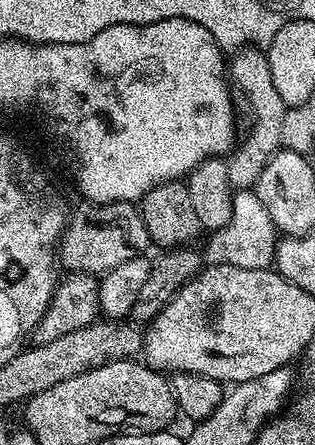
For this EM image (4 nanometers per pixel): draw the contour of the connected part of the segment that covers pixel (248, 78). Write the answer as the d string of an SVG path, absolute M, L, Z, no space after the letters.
M242 48L236 51L228 63L227 78L232 89L245 97L245 106L249 109L249 131L246 134L244 131L239 145L227 158L229 182L234 191L253 190L263 176L267 164L276 156L278 150L282 149L280 136L287 107L271 80L271 68L268 67L266 55L260 49Z

